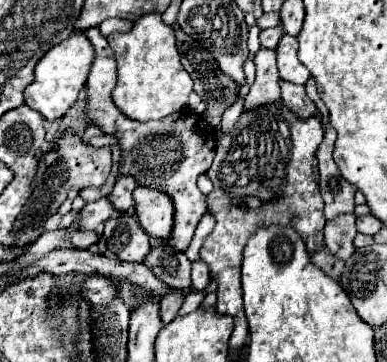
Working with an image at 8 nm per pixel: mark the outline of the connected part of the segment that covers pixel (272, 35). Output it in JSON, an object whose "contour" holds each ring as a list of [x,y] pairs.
{"contour":[[[273,27],[273,29],[263,29],[259,39],[261,39],[261,47],[269,47],[269,49],[275,49],[279,39],[283,37],[283,29],[281,27]]]}

